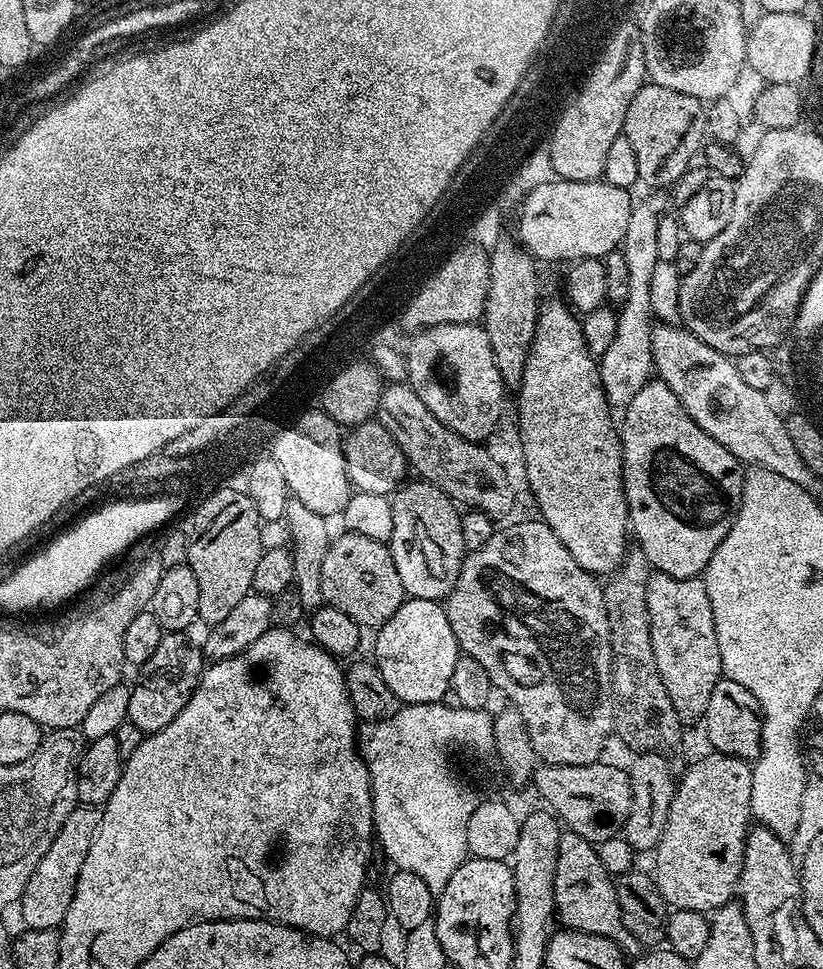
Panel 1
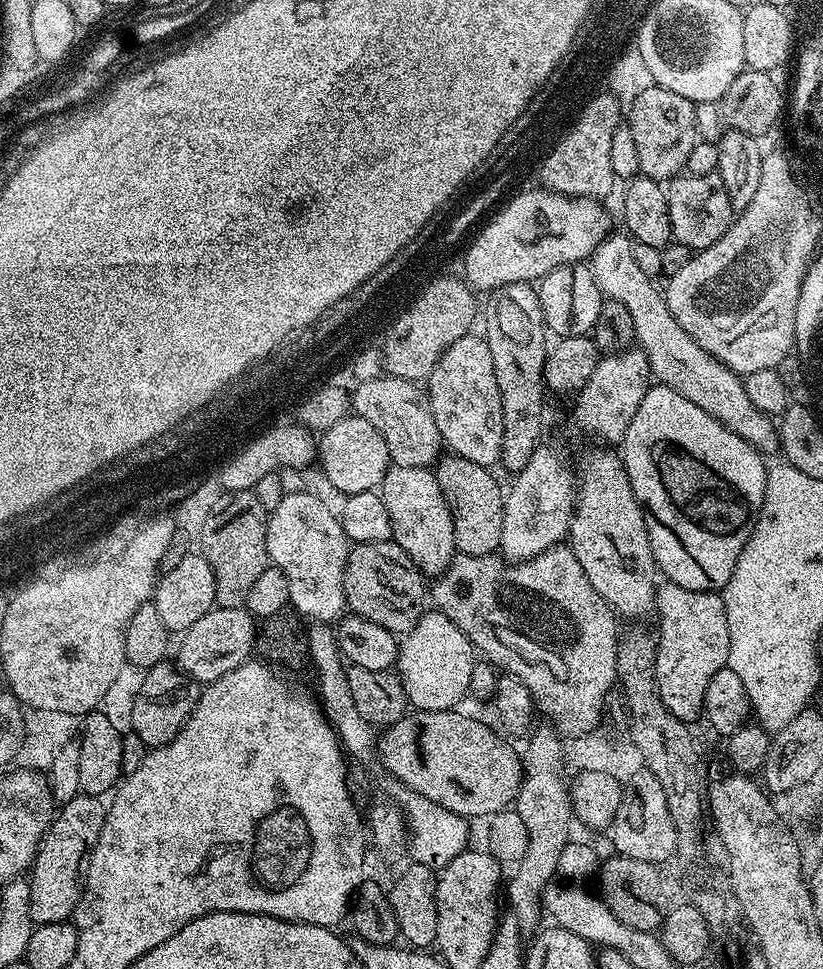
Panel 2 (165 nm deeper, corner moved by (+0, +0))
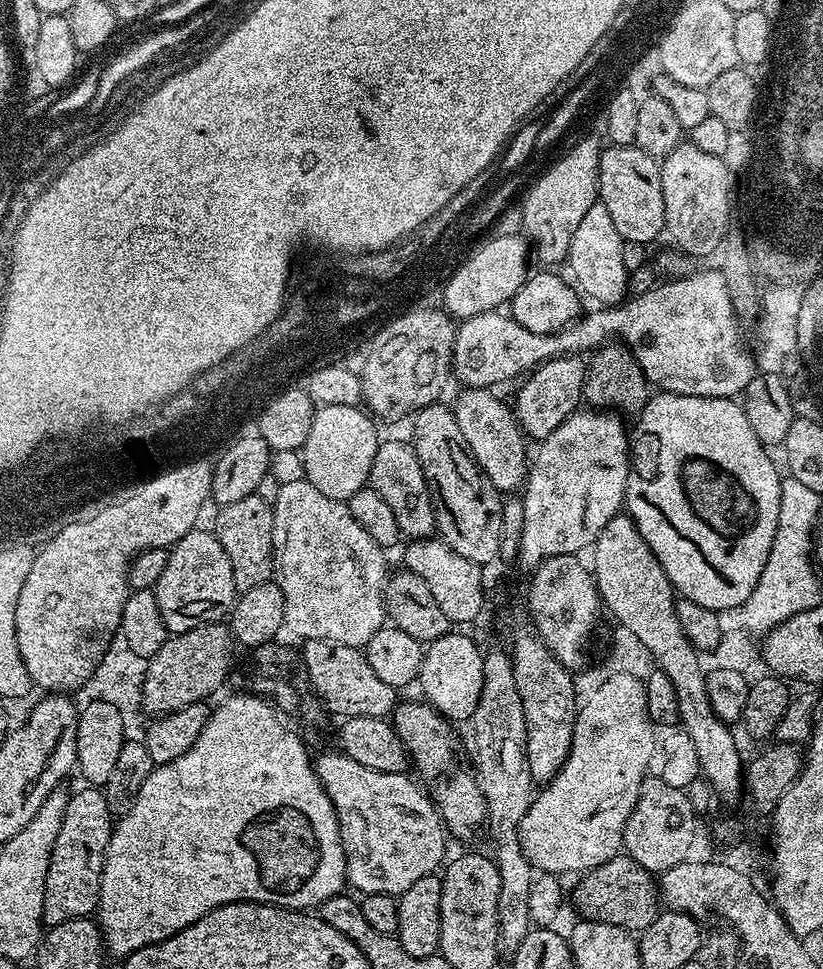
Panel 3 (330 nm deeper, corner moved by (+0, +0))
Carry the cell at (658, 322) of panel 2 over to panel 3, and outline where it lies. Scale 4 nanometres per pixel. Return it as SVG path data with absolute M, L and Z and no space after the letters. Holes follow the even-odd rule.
M599 202L586 210L582 222L578 222L578 230L574 230L574 238L570 238L566 264L567 267L572 267L571 279L585 297L593 296L597 305L615 306L629 295L630 274L626 270L626 262L622 262L624 242L618 234L618 226L614 226L614 221L610 219L606 206Z

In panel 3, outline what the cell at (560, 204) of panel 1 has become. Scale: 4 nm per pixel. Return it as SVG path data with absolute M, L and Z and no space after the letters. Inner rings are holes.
M505 239L489 244L452 281L451 288L448 288L448 314L460 320L468 320L474 314L503 309L524 285L526 273L529 271L528 256L530 260L530 246L526 242Z

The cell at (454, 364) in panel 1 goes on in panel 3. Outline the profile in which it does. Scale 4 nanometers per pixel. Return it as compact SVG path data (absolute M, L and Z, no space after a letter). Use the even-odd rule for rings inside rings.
M465 387L463 391L464 393L457 398L456 404L454 403L454 411L462 435L466 437L466 446L470 446L478 466L482 466L486 478L490 478L490 482L494 482L494 486L501 494L515 493L525 483L530 467L530 452L524 449L526 437L516 420L515 411L510 407L509 401L507 404L502 397L495 396L492 388Z

